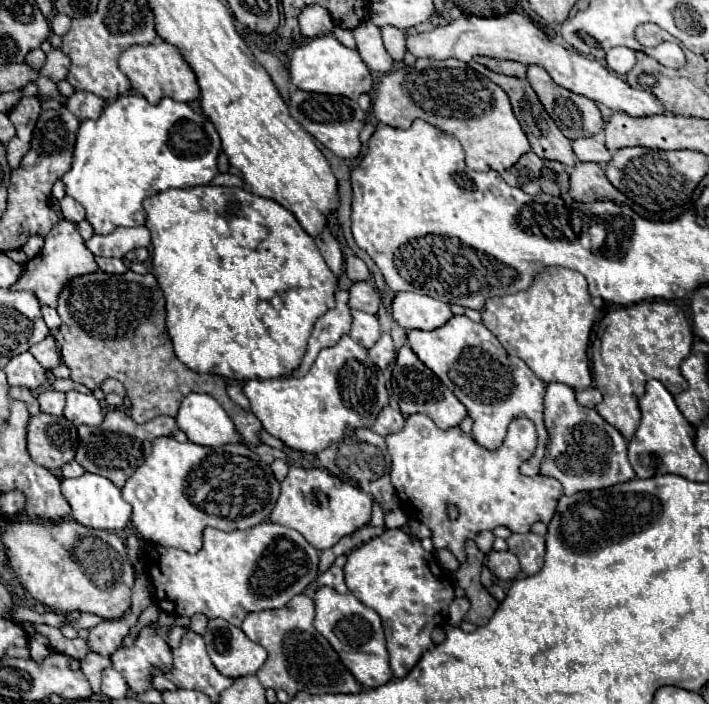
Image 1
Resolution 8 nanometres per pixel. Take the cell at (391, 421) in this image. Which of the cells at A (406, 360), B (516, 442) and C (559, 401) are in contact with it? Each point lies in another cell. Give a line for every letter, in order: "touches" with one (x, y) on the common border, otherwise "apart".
A: touches (401, 412)
B: touches (397, 430)
C: apart

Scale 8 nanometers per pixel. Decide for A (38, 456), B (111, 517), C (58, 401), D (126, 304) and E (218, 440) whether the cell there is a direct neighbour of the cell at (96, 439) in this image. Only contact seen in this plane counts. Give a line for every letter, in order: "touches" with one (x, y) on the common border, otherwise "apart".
A: touches (78, 442)
B: touches (105, 477)
C: apart
D: touches (150, 419)
E: touches (177, 423)

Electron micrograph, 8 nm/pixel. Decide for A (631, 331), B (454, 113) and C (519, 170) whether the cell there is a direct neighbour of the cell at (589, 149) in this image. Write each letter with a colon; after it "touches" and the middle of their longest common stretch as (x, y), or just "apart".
A: apart
B: apart
C: apart

